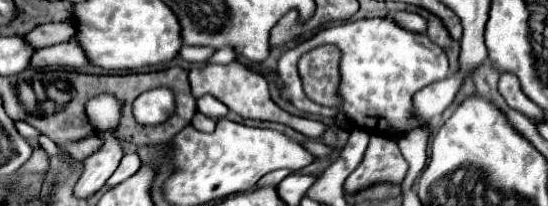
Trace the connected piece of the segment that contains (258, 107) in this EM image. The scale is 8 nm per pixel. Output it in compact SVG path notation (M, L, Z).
M237 61L229 63L229 65L205 65L205 67L197 67L189 71L189 81L191 81L191 89L195 93L195 97L199 99L205 93L211 93L213 97L217 97L221 103L225 103L231 111L235 111L241 117L247 119L259 119L259 121L275 121L275 123L283 123L299 133L303 133L309 139L317 139L321 137L329 125L325 123L302 119L302 117L289 114L283 109L279 109L269 95L269 83L265 77L257 75L255 71L247 69L245 65L239 65Z

